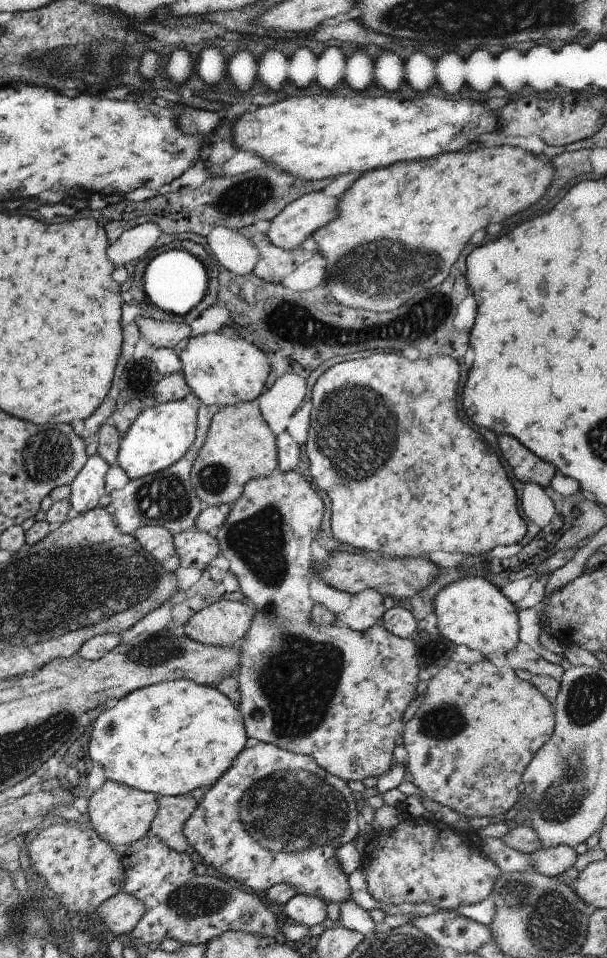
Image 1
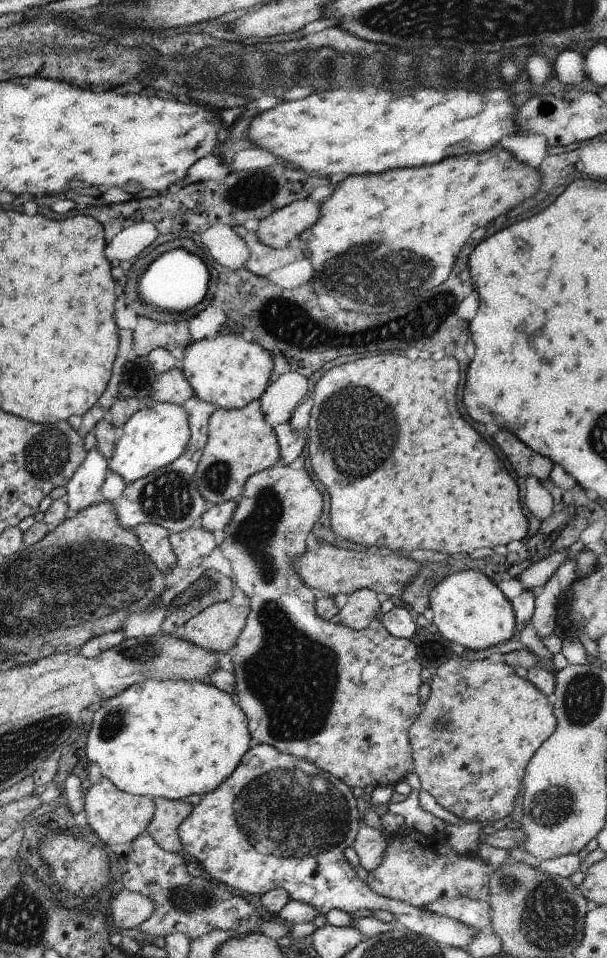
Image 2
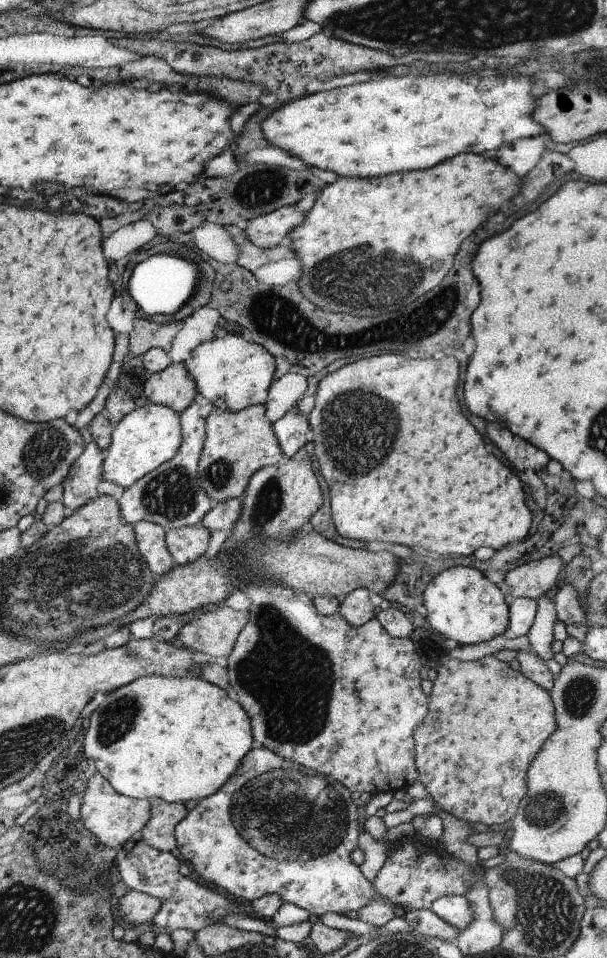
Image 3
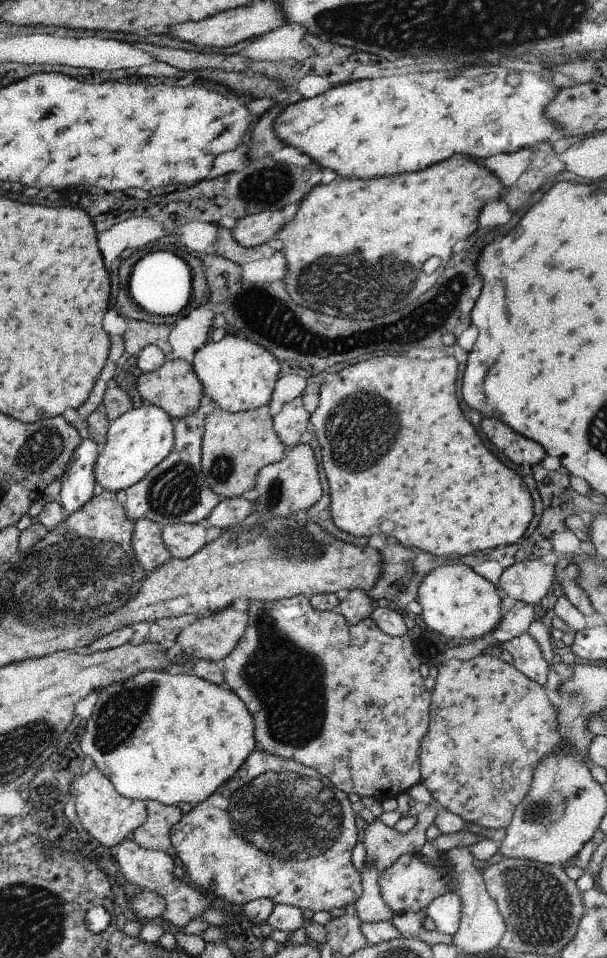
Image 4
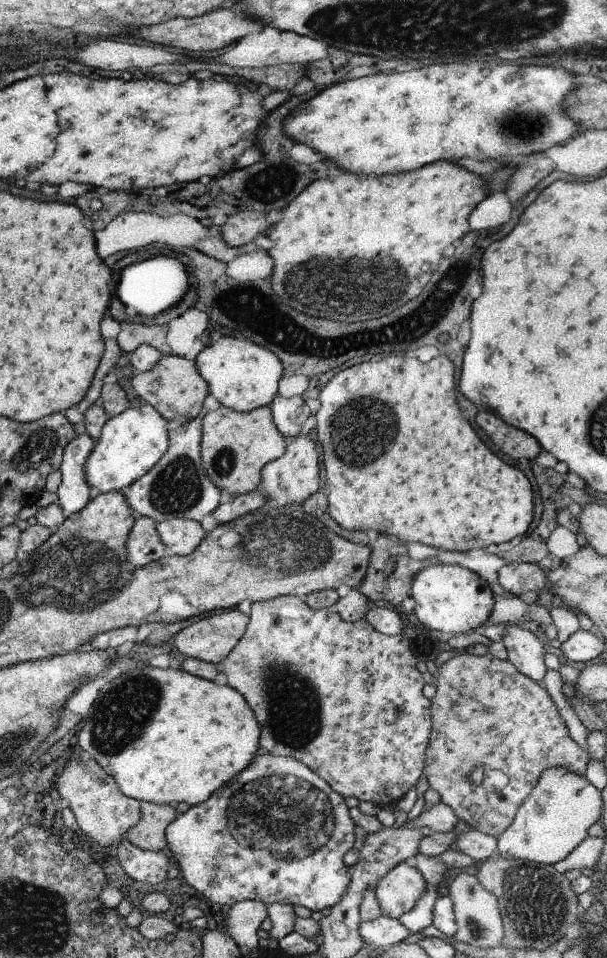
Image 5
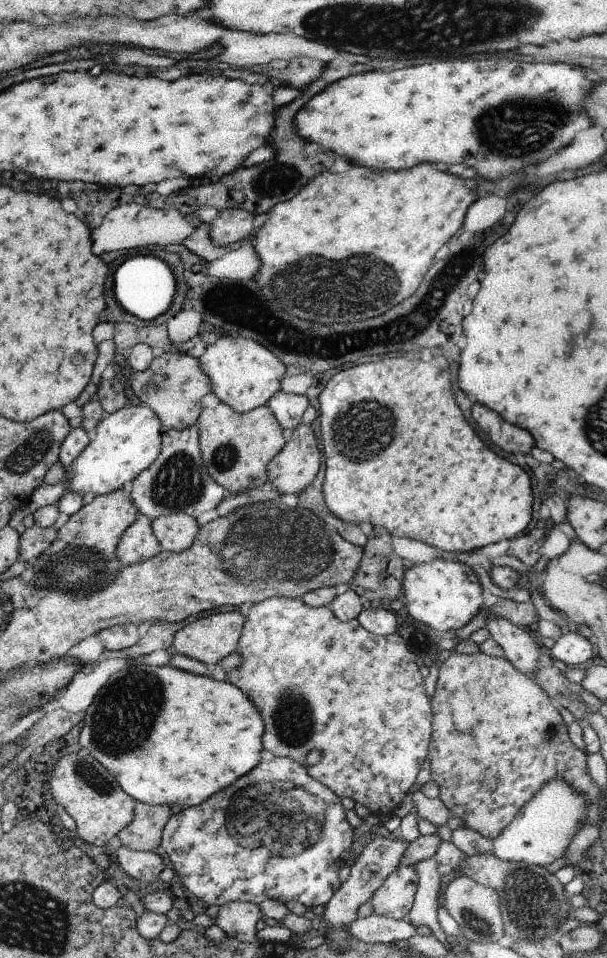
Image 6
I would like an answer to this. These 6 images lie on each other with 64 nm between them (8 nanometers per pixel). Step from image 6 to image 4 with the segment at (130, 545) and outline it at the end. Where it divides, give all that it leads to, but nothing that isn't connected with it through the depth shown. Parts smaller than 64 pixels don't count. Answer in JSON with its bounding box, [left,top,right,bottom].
[131,520,171,572]

